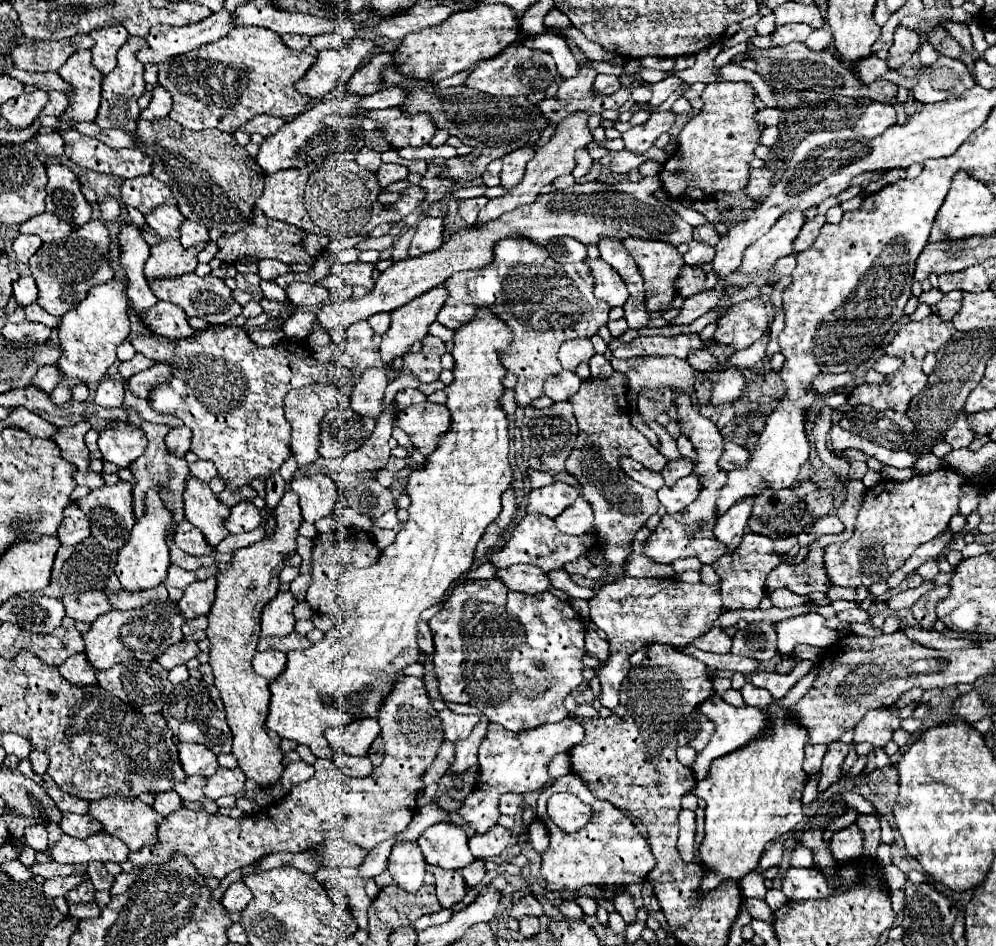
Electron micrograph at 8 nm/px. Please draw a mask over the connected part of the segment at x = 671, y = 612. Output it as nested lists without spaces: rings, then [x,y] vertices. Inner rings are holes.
[[[626,577],[620,583],[608,583],[604,591],[598,591],[590,599],[590,619],[604,633],[610,643],[610,657],[604,667],[598,667],[602,683],[600,701],[604,707],[614,709],[618,705],[618,691],[628,675],[628,657],[644,643],[664,643],[672,647],[684,647],[696,637],[704,635],[722,613],[720,587],[718,585],[688,585],[678,579],[634,579]]]

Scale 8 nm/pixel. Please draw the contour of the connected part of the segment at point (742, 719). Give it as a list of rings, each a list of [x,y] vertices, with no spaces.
[[[720,695],[708,697],[704,703],[698,705],[698,711],[700,711],[702,715],[706,715],[706,717],[714,723],[716,733],[714,733],[712,741],[708,743],[708,747],[696,755],[696,761],[694,761],[694,765],[692,765],[692,771],[694,771],[696,779],[704,779],[704,777],[708,775],[708,767],[710,767],[710,763],[712,763],[714,759],[726,755],[726,753],[732,753],[732,751],[736,751],[736,749],[740,749],[740,747],[746,745],[748,741],[756,739],[756,737],[764,731],[764,727],[766,727],[766,713],[764,713],[762,709],[758,709],[758,707],[748,707],[748,705],[744,705],[744,707],[734,707],[734,705],[726,703]]]

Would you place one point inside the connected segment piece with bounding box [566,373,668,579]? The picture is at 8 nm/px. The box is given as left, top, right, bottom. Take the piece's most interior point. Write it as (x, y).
(601, 406)

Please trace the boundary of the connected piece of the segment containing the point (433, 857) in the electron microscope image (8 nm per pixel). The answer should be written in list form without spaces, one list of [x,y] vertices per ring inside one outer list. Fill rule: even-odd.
[[[434,823],[420,837],[418,845],[428,865],[442,869],[462,869],[474,861],[468,849],[468,835],[460,825]]]

